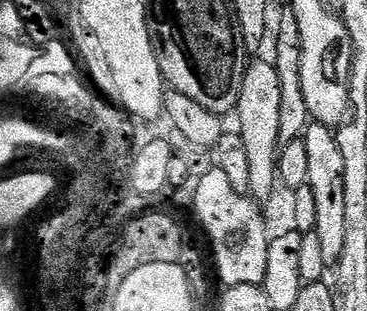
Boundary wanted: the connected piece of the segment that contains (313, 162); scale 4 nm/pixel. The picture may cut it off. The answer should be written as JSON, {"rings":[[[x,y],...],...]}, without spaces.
{"rings":[[[313,121],[306,127],[303,138],[307,145],[307,186],[315,197],[315,231],[321,242],[323,261],[327,265],[336,265],[339,253],[343,253],[343,240],[347,229],[343,194],[343,156],[339,153],[334,128],[324,127]]]}

